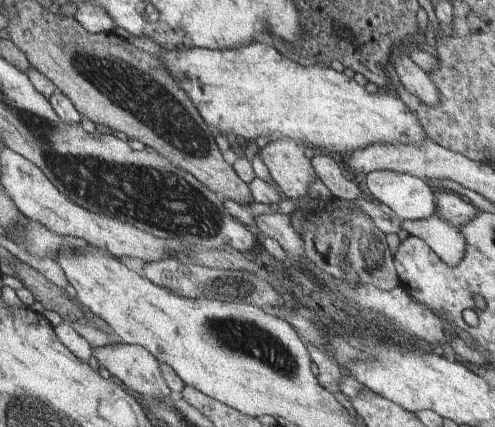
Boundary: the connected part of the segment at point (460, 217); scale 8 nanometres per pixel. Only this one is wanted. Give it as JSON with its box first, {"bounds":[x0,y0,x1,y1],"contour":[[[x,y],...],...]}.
{"bounds":[436,189,478,227],"contour":[[[441,189],[436,196],[439,203],[438,217],[450,224],[455,224],[458,227],[464,226],[470,220],[474,220],[474,216],[478,214],[478,208],[467,198],[449,190]]]}

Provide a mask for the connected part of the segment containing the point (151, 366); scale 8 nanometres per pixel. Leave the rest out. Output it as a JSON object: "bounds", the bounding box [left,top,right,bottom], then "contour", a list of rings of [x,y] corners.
{"bounds":[92,344,174,399],"contour":[[[108,344],[102,348],[93,348],[92,355],[98,360],[100,367],[106,368],[112,376],[122,382],[123,387],[130,388],[131,392],[136,392],[145,399],[170,398],[170,395],[174,394],[162,378],[160,362],[141,345]]]}

